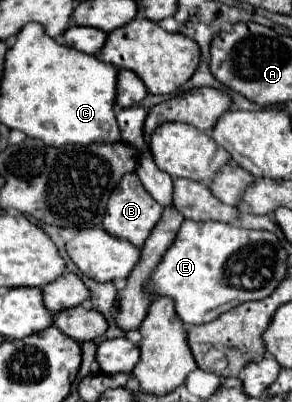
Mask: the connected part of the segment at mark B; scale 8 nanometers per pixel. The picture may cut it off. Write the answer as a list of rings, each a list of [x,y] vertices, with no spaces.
[[[129,173],[121,179],[121,183],[113,189],[113,193],[109,197],[107,211],[105,211],[105,217],[103,217],[103,227],[105,227],[107,233],[121,237],[121,239],[127,239],[133,245],[141,247],[145,243],[145,239],[149,237],[151,229],[161,219],[161,213],[163,213],[163,207],[147,193],[147,189],[139,181],[139,177],[135,173]]]

